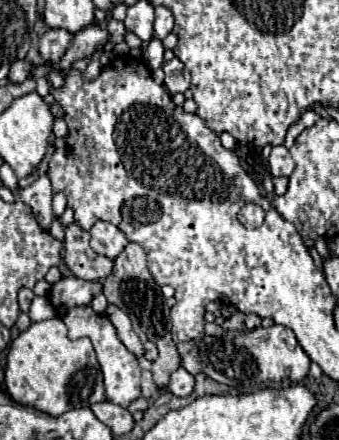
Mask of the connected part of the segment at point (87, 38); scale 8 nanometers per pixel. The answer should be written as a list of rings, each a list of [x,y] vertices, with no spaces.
[[[90,25],[82,31],[78,31],[74,37],[72,37],[72,43],[68,47],[68,51],[64,53],[64,57],[56,63],[46,63],[50,67],[56,67],[56,69],[70,69],[72,63],[76,63],[78,59],[84,59],[88,55],[92,55],[92,51],[96,47],[102,47],[108,43],[108,37],[110,33],[100,27],[100,25]]]

